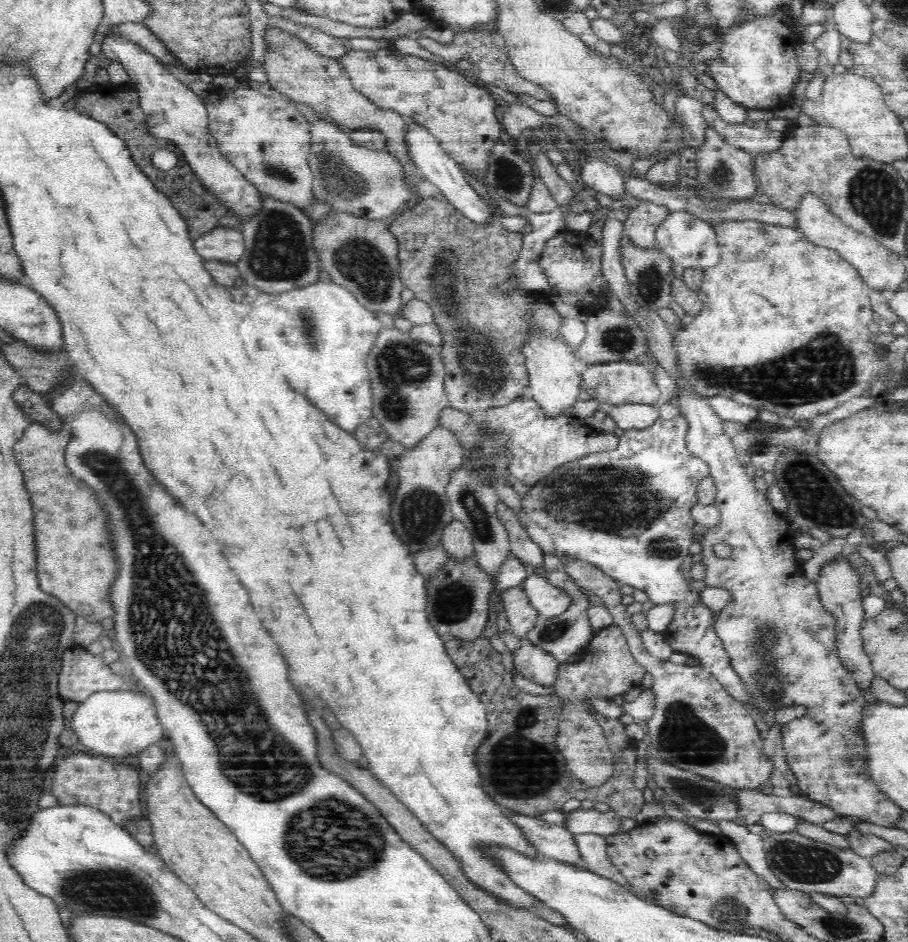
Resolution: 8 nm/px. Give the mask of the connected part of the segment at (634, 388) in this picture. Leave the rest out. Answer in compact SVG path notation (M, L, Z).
M620 361L607 363L594 363L588 365L583 374L584 389L599 403L612 404L650 404L652 406L660 400L660 390L654 382L654 375L648 368L638 361Z

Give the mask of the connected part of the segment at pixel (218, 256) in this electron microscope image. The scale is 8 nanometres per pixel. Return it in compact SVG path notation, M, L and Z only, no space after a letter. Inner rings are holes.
M214 228L193 240L194 249L207 260L236 265L244 254L244 239L240 228Z

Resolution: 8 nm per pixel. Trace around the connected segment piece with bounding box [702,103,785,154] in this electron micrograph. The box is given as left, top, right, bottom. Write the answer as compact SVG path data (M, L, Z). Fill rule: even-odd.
M710 103L703 106L702 115L707 126L719 131L730 145L736 146L737 149L748 150L749 153L758 154L777 150L784 142L784 132L770 129L760 130L753 123L724 122Z

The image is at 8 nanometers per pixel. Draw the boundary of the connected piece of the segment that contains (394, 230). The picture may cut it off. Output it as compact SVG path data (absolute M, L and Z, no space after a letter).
M428 198L419 202L418 206L408 207L394 216L393 222L389 225L390 232L394 235L399 248L399 275L404 286L413 290L416 299L424 301L432 309L433 323L439 328L442 340L440 356L442 357L445 368L445 387L448 398L449 407L454 408L462 413L473 414L477 412L477 416L492 409L493 407L507 406L512 403L518 396L528 395L529 374L525 365L525 356L522 350L524 346L524 338L528 335L530 327L535 327L535 330L543 330L543 334L560 335L560 326L564 322L564 317L556 311L556 308L547 299L547 295L530 291L528 289L512 289L506 293L496 293L494 286L504 284L512 278L514 269L512 264L518 260L520 250L523 246L523 232L511 232L504 228L498 218L492 219L484 224L478 224L464 216L456 207L449 204L445 198Z

